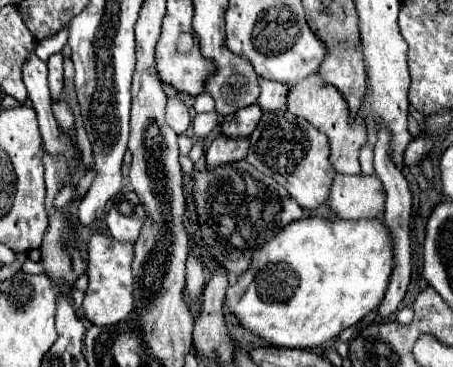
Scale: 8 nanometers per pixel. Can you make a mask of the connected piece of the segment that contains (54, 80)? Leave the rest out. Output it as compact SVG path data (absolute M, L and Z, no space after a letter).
M61 53L51 55L47 65L49 65L49 89L51 89L51 97L53 97L53 103L57 103L59 95L61 95L61 89L63 89L63 57L61 57Z

